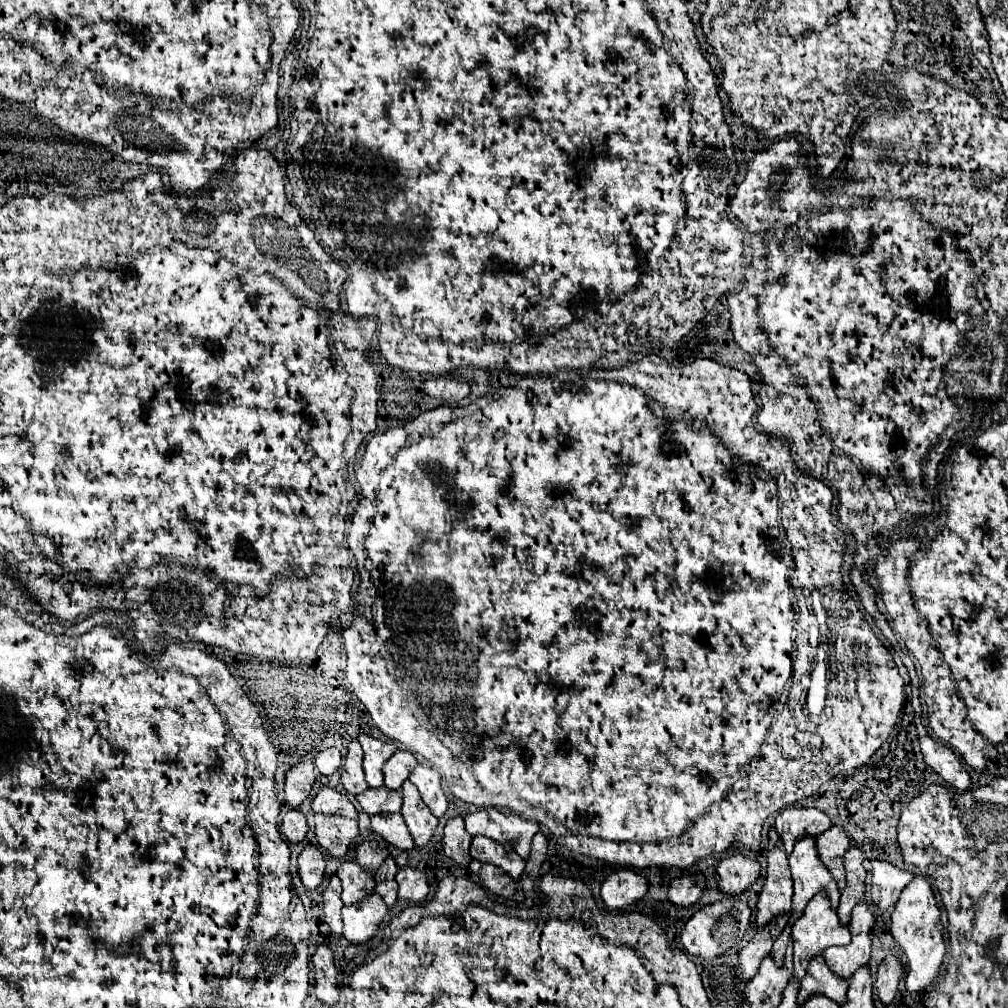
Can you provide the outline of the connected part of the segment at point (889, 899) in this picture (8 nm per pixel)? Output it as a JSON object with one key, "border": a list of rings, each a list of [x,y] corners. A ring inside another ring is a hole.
{"border":[[[875,859],[871,865],[871,901],[879,907],[879,911],[887,911],[897,903],[901,891],[911,883],[915,875],[897,869],[887,861]]]}

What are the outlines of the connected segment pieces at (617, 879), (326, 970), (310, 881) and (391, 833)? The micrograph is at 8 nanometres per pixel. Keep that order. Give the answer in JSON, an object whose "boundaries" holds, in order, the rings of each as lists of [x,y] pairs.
{"boundaries":[[[[619,869],[601,883],[601,899],[609,909],[621,909],[647,893],[647,879],[631,869]]],[[[319,944],[312,956],[312,962],[315,968],[315,995],[323,1005],[333,1005],[337,1003],[339,997],[339,987],[335,983],[335,967],[329,961],[329,947]]],[[[307,845],[301,855],[299,855],[299,875],[305,887],[317,889],[319,883],[323,881],[325,873],[325,859],[317,847]]],[[[387,813],[387,815],[373,815],[371,817],[371,827],[377,835],[381,835],[389,845],[401,849],[401,851],[411,851],[415,847],[413,837],[403,821],[401,813]]]]}

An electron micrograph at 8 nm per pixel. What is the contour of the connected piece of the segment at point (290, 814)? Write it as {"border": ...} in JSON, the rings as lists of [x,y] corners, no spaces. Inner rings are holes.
{"border":[[[289,809],[281,821],[281,831],[289,843],[301,843],[307,833],[307,819],[299,809]]]}

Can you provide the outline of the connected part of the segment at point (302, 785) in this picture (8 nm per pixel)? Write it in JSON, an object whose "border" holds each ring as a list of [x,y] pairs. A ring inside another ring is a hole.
{"border":[[[301,763],[289,769],[285,775],[285,801],[291,807],[299,807],[309,797],[313,783],[315,783],[313,763]]]}

